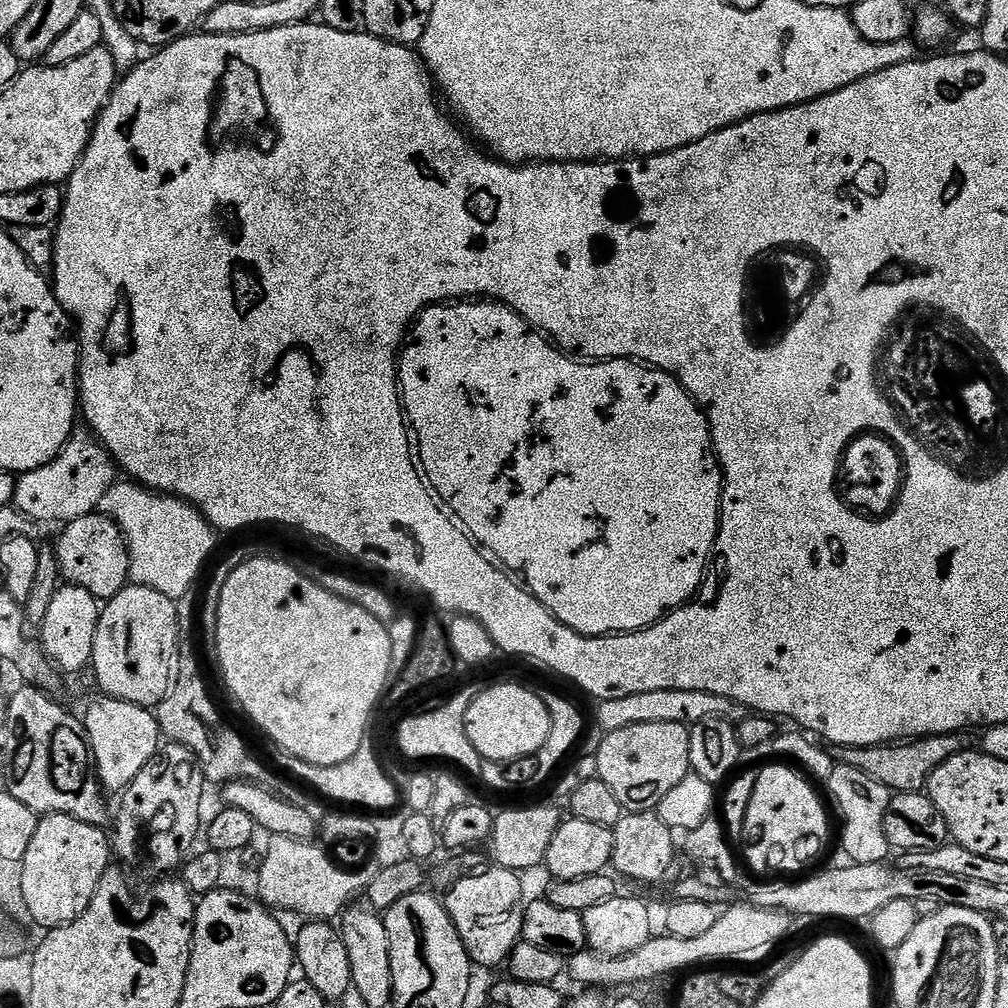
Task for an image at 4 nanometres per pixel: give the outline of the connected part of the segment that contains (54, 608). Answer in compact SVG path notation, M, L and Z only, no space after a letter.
M65 583L57 588L54 599L50 601L46 618L38 625L39 643L45 656L61 673L77 674L92 662L94 634L100 620L102 604L90 590L82 590L77 584Z

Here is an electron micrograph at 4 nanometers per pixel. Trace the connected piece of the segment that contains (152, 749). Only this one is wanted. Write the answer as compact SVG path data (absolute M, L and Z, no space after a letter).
M93 695L93 700L84 708L82 728L86 733L86 743L94 761L98 779L109 793L120 794L134 782L144 766L157 759L156 752L162 745L160 727L155 715L149 709L122 702L113 696Z

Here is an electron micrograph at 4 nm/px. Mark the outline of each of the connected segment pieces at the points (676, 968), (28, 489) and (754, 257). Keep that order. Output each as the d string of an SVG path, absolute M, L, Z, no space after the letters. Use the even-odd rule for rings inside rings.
M745 902L737 908L720 912L718 922L707 934L698 938L674 938L667 934L650 938L638 950L625 956L603 956L591 950L585 950L567 957L566 976L574 983L588 990L609 990L624 988L627 984L644 984L647 980L656 980L659 976L668 976L671 972L680 972L691 964L704 966L707 960L737 960L740 966L756 966L759 960L767 961L772 951L780 944L780 939L788 932L789 917L782 912L771 912Z
M78 426L73 429L67 446L55 460L17 477L13 505L23 517L33 523L65 524L95 513L103 495L115 484L117 478L115 460L92 435L90 428Z
M788 242L767 244L755 254L749 254L739 280L745 339L757 350L769 351L787 340L786 332L792 332L792 328L804 320L804 312L808 312L816 296L820 296L819 289L826 282L826 261L802 242L794 242L794 248L788 248ZM772 328L777 328L773 336Z

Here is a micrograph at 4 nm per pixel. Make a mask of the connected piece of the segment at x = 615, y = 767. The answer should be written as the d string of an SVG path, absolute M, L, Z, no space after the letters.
M642 722L634 726L626 726L622 730L614 730L603 737L600 749L595 749L594 755L598 762L598 778L610 786L614 798L628 812L651 812L666 798L666 793L682 778L686 778L692 772L690 762L690 738L692 733L689 725L678 722Z

